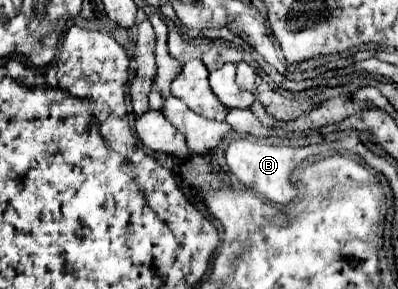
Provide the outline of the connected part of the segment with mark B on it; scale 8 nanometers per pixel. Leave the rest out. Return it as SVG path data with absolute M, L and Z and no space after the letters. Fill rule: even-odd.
M234 137L226 147L226 165L248 189L254 189L272 203L290 203L296 197L296 189L290 183L292 169L306 157L314 155L314 147L292 147L292 145L268 145L250 137Z

